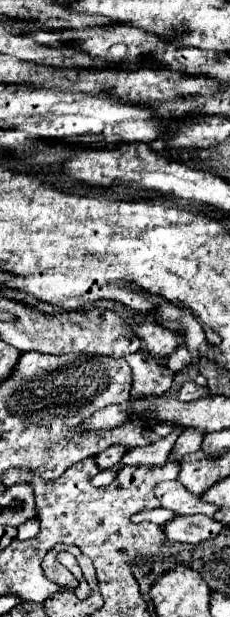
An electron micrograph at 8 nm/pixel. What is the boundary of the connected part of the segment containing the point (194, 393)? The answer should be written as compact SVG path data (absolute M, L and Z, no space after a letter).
M185 382L183 388L177 392L177 400L181 402L191 402L197 398L207 398L211 392L207 386L197 386L195 382Z

